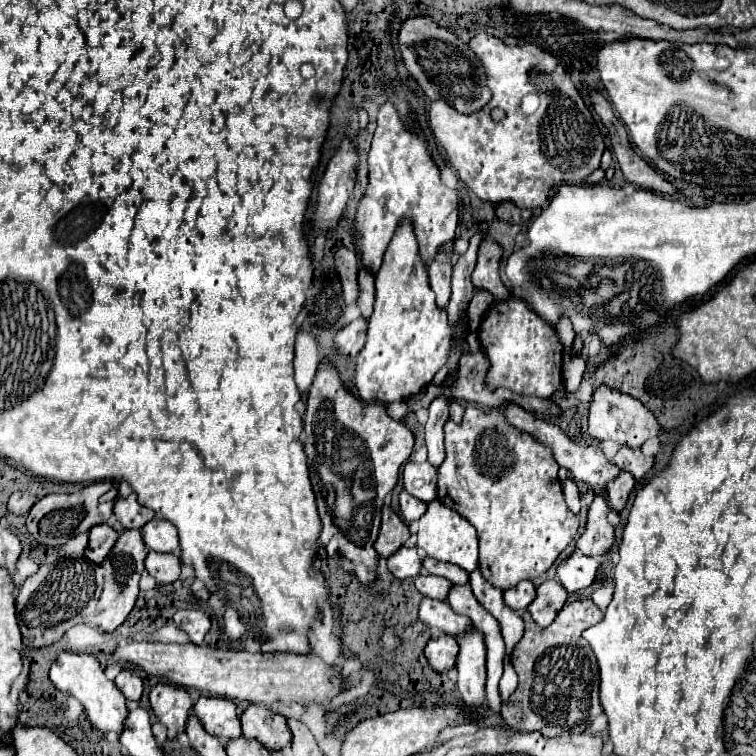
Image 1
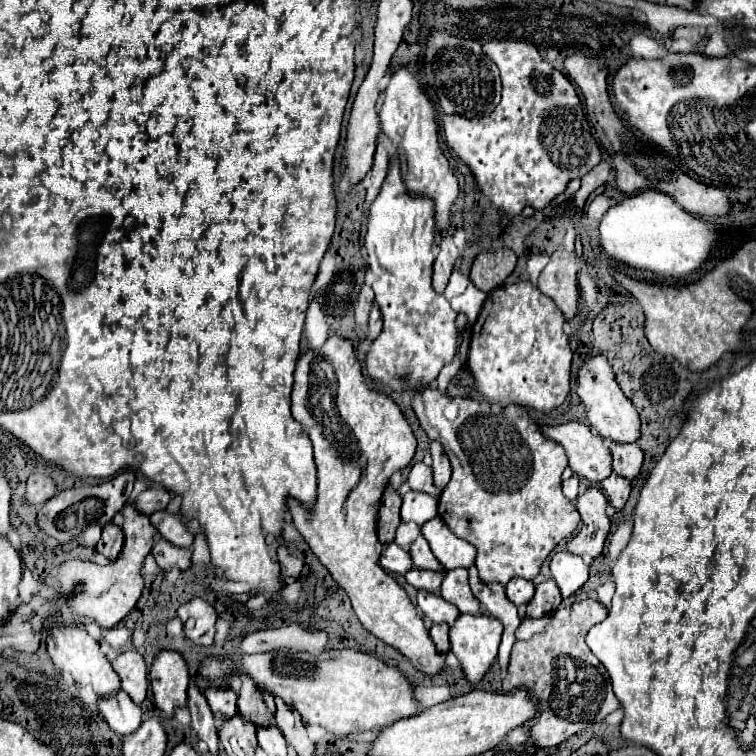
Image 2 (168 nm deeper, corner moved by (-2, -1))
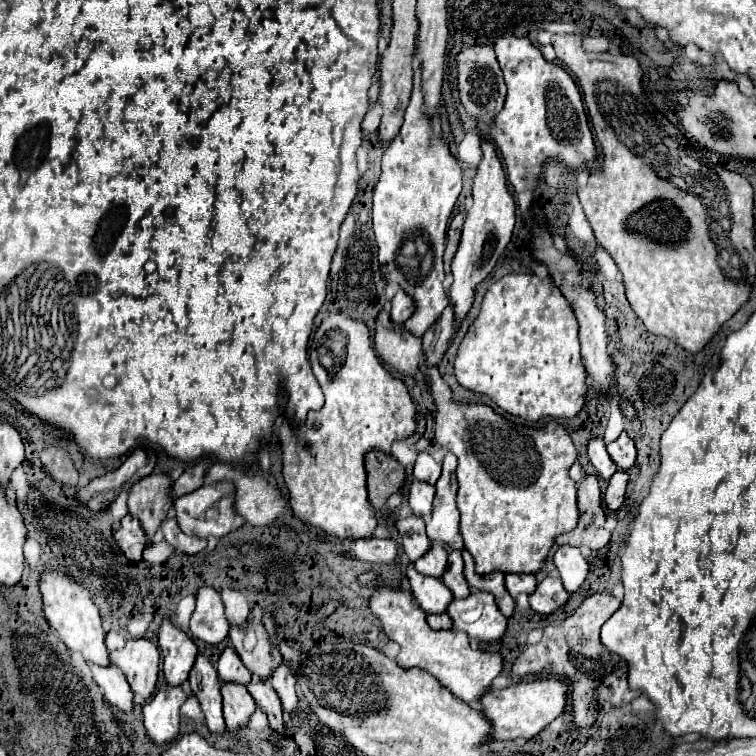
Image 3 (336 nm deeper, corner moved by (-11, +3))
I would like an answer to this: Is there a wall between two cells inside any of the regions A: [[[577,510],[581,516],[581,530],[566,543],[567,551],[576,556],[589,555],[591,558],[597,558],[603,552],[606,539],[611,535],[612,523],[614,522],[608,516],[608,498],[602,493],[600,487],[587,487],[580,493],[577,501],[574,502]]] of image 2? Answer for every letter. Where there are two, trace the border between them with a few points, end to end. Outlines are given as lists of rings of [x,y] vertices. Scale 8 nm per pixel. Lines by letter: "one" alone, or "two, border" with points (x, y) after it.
A: one

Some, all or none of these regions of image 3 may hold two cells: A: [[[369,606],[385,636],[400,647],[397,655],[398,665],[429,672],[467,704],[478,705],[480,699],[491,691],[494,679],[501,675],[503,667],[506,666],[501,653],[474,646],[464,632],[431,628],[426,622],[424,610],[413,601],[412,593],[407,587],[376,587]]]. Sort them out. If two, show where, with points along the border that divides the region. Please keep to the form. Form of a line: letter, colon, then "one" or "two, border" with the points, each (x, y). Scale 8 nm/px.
A: one

